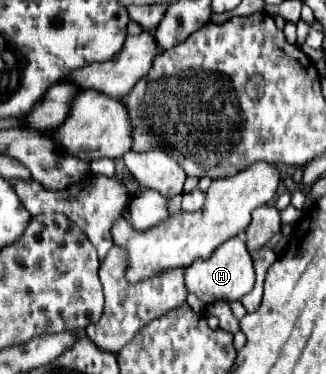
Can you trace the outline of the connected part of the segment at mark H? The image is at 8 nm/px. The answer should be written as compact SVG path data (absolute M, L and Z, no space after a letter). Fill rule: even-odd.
M233 237L231 241L225 241L215 249L215 253L209 259L197 259L191 263L185 271L185 285L191 293L195 293L203 303L213 301L239 301L243 295L247 295L255 285L255 271L253 271L253 259L245 247L245 241L241 237Z

